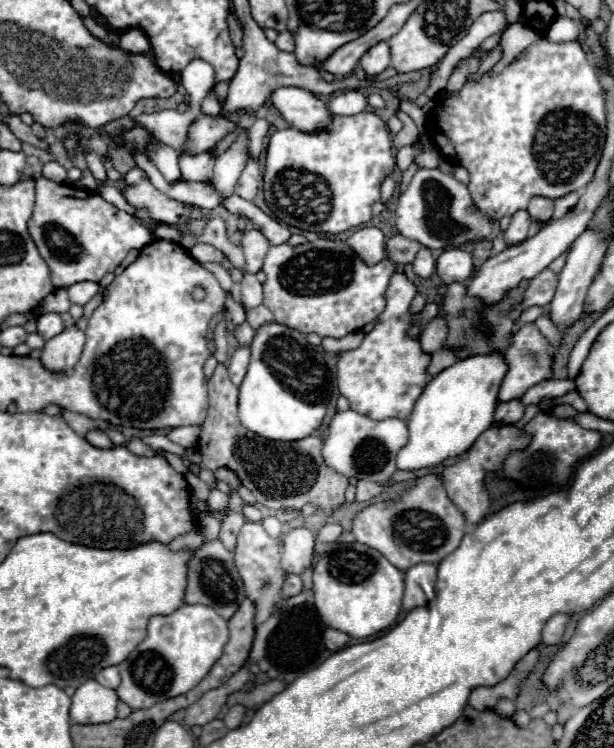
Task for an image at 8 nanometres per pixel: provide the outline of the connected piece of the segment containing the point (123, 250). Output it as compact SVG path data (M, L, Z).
M36 178L36 204L28 224L42 258L50 266L52 284L68 288L76 282L100 282L108 272L136 248L142 250L152 242L152 232L134 216L108 204L98 192L84 192L70 184L56 184L48 178Z

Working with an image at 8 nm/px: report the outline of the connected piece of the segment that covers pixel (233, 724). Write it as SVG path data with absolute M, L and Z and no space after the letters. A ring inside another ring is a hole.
M240 704L232 706L232 708L228 710L228 714L224 716L224 724L226 724L226 728L228 728L228 730L238 728L238 726L240 726L240 722L242 722L242 718L244 718L244 712L246 712L246 708L244 708L244 706L240 706Z

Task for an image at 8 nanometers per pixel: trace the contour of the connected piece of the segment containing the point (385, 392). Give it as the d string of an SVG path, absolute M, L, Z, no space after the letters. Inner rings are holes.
M394 272L386 290L386 308L376 318L372 332L368 332L356 350L338 354L338 390L350 402L350 408L372 420L400 418L406 420L430 382L428 366L432 356L422 350L418 338L410 338L408 330L416 322L410 312L416 296L416 284L404 274Z

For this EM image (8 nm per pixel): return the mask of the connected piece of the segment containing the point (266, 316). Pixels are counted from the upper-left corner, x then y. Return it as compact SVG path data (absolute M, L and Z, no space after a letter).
M248 312L246 314L246 320L256 330L258 324L264 324L266 320L274 320L274 316L272 316L272 312Z

